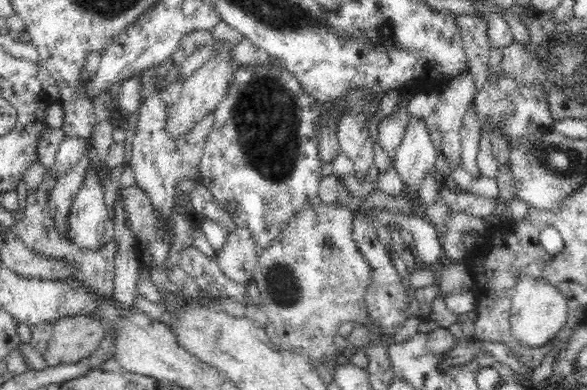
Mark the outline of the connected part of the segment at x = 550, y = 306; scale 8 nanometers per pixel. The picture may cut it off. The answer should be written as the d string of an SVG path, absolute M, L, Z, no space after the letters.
M522 275L518 278L516 286L513 288L512 299L512 317L510 318L512 335L514 335L514 340L518 341L518 343L522 343L522 345L538 349L552 340L556 333L560 333L568 322L569 308L566 297L556 287L550 288L550 286L542 280L531 280Z

